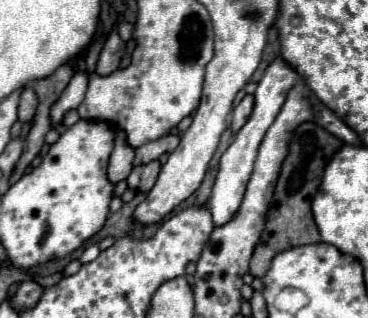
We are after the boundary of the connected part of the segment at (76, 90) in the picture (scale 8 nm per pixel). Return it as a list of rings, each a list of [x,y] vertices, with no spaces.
[[[77,71],[73,75],[73,79],[69,81],[69,85],[65,87],[65,91],[61,93],[61,97],[53,103],[51,107],[51,125],[57,127],[61,125],[63,117],[67,111],[71,109],[77,109],[85,97],[85,91],[87,91],[87,83],[89,83],[89,73],[87,71]]]

